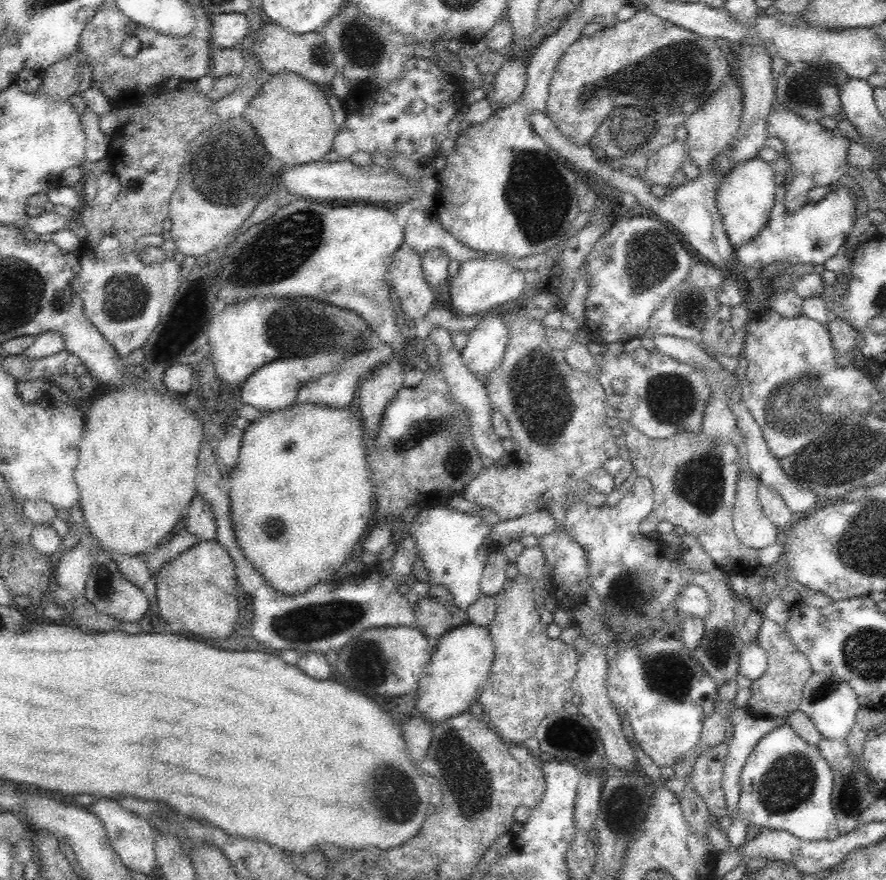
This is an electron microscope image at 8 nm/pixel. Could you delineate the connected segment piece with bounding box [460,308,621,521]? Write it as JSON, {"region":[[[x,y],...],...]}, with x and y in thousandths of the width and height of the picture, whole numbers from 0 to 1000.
{"region":[[[591,350],[576,351],[569,360],[574,377],[570,405],[562,417],[540,432],[549,440],[555,461],[572,475],[577,489],[574,497],[585,502],[585,514],[580,513],[582,520],[571,532],[562,528],[544,532],[544,536],[524,552],[519,563],[545,576],[546,582],[560,582],[564,592],[580,591],[611,578],[619,580],[623,573],[631,573],[637,578],[658,569],[668,575],[682,574],[685,566],[673,559],[661,543],[679,532],[687,520],[698,519],[701,507],[695,503],[696,490],[682,481],[685,452],[679,435],[674,427],[656,424],[639,413],[637,400],[619,391],[612,364],[598,360]]]}

